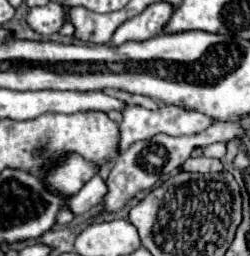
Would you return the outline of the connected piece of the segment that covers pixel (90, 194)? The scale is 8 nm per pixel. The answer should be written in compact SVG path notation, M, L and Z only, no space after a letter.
M93 176L81 190L79 194L67 198L67 206L75 212L75 214L85 214L89 210L93 210L101 200L103 194L107 194L107 184L101 176Z

